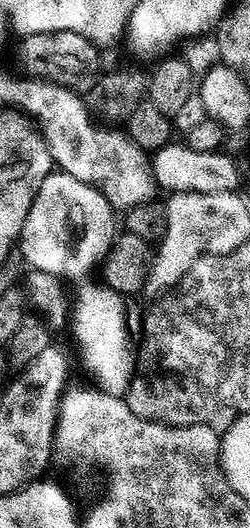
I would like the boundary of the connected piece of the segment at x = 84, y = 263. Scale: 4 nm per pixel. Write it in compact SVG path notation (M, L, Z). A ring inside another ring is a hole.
M51 170L48 178L40 182L40 190L36 190L36 198L32 198L32 206L28 210L28 218L24 218L22 235L20 237L20 256L33 271L43 272L61 278L63 281L78 280L90 271L95 271L96 265L105 257L110 249L110 243L115 238L115 209L94 189L92 184L80 182L80 178L72 178L72 174L61 170Z

